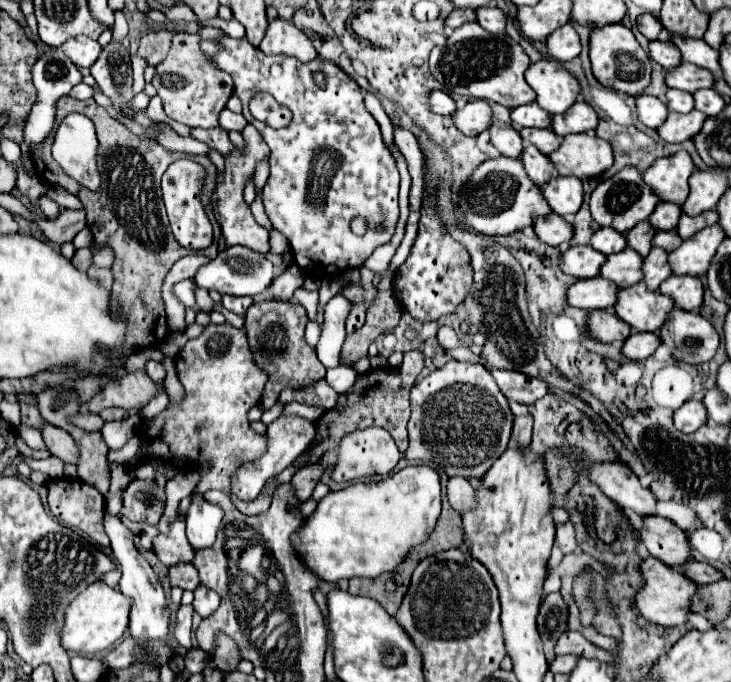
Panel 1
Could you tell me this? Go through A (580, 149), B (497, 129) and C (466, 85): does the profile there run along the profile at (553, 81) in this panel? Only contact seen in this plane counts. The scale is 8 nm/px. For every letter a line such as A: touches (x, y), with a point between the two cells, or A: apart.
A: apart
B: apart
C: touches (529, 84)

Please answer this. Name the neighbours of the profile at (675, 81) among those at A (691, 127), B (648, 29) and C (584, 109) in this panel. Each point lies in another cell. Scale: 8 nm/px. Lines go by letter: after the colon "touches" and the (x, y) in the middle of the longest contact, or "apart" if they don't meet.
A: apart
B: apart
C: apart

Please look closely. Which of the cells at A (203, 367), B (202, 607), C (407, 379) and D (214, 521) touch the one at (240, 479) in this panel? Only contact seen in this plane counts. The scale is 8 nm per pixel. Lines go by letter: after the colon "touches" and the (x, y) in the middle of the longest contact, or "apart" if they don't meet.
A: touches (238, 468)
B: apart
C: touches (313, 437)
D: apart

